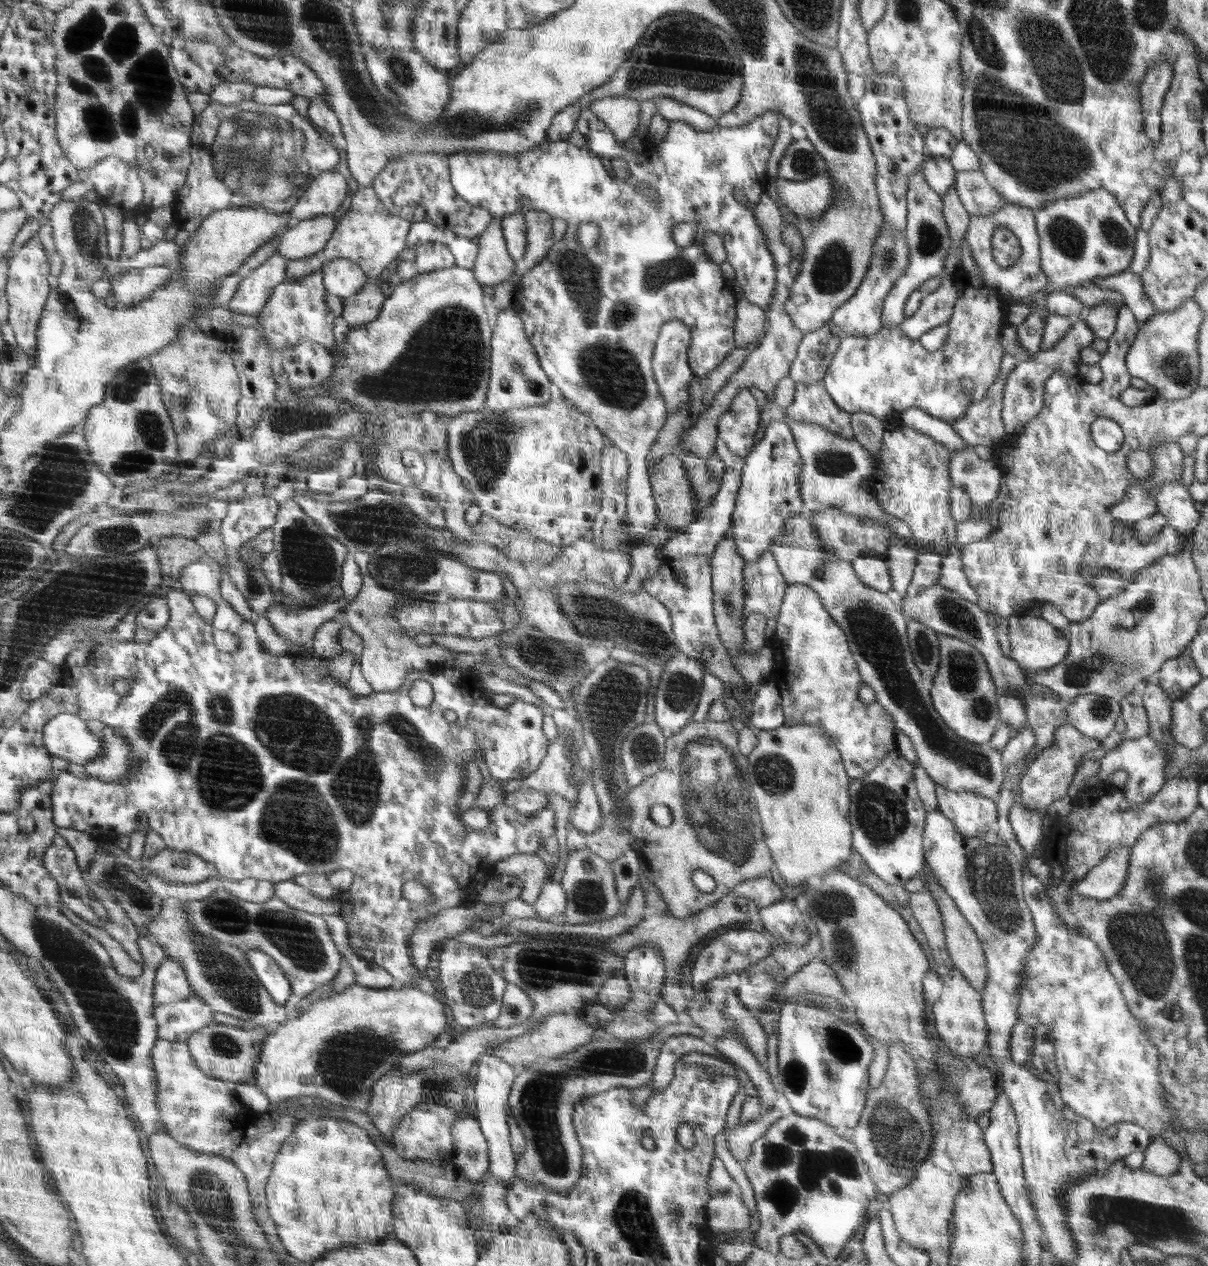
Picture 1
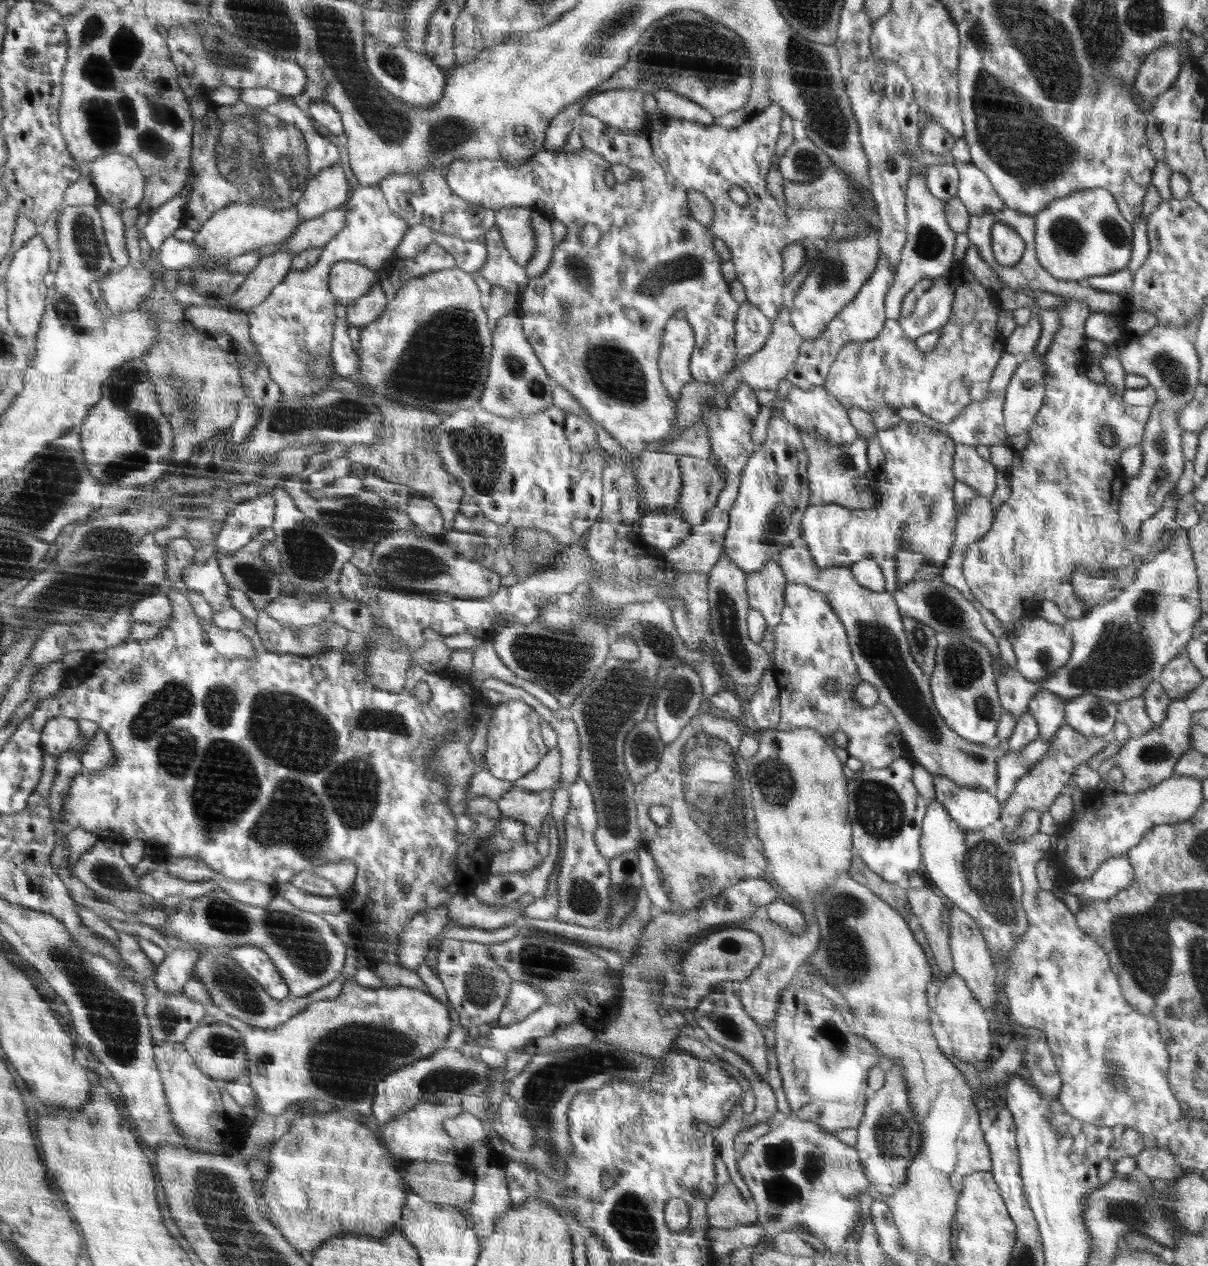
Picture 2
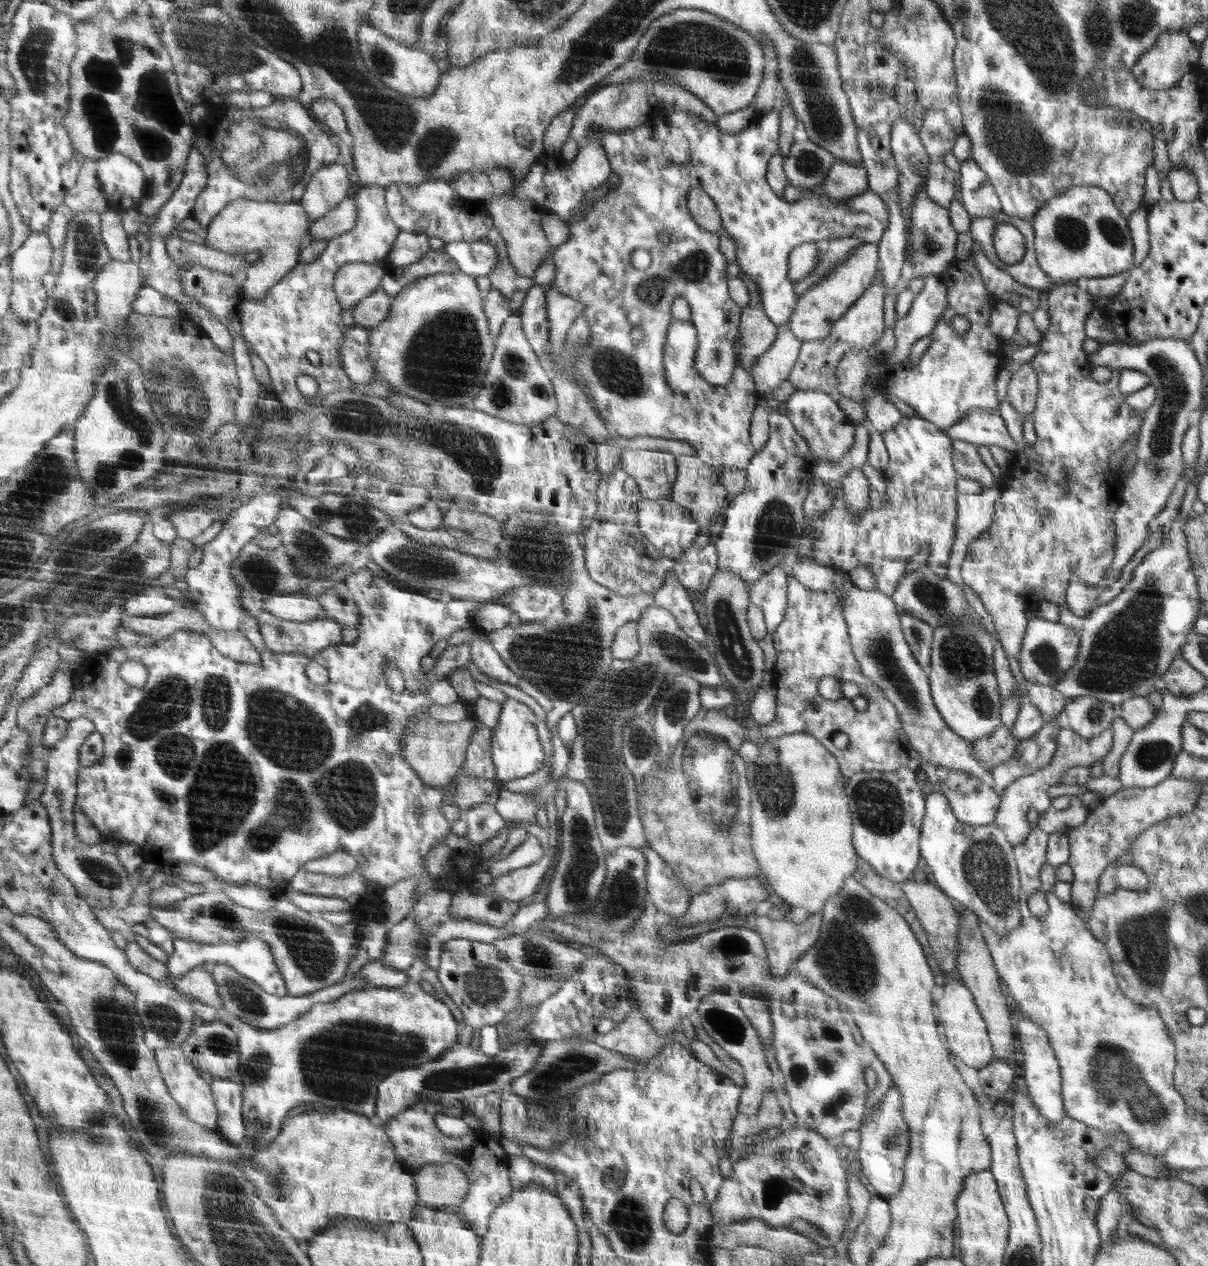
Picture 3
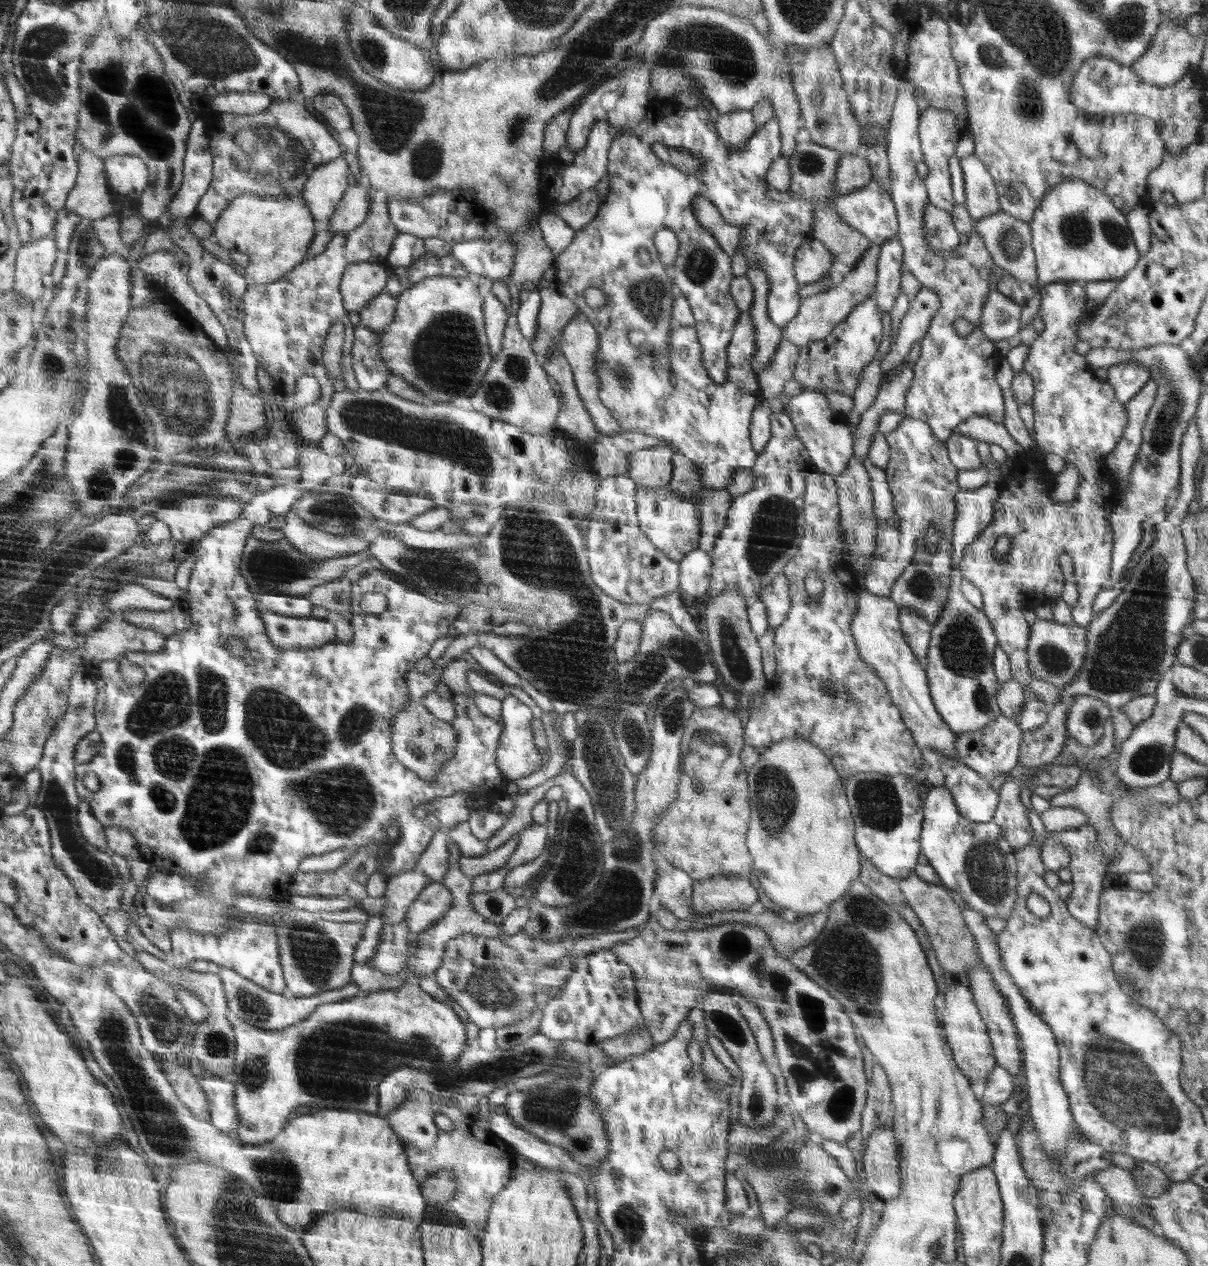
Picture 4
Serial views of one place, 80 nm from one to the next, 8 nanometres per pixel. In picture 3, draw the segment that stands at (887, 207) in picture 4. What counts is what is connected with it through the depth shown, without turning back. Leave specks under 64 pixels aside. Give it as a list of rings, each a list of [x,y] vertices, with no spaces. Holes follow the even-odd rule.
[[[779,102],[773,110],[770,110],[768,114],[757,117],[754,124],[746,130],[742,130],[740,134],[724,134],[722,130],[719,130],[714,123],[706,122],[703,118],[692,113],[686,113],[684,111],[673,111],[671,114],[665,112],[664,109],[657,108],[654,114],[646,124],[638,129],[614,131],[610,129],[597,128],[594,130],[588,130],[586,134],[587,144],[584,149],[579,149],[578,154],[574,159],[568,163],[564,163],[561,158],[551,157],[546,155],[544,159],[540,159],[535,165],[531,166],[531,169],[526,173],[526,176],[521,180],[521,183],[515,185],[513,178],[513,172],[508,169],[492,169],[487,173],[476,173],[474,169],[472,173],[468,171],[464,173],[458,173],[457,177],[454,177],[449,185],[456,191],[462,199],[469,200],[474,198],[476,202],[485,203],[486,199],[490,197],[504,197],[505,194],[513,194],[514,197],[522,200],[524,203],[534,204],[536,207],[544,207],[548,210],[548,215],[556,214],[562,220],[567,222],[569,226],[570,236],[569,239],[560,246],[553,247],[553,258],[555,264],[556,276],[554,280],[549,284],[547,288],[554,288],[560,294],[569,296],[574,300],[577,300],[582,306],[582,316],[586,316],[587,323],[589,324],[589,337],[586,348],[582,348],[575,357],[570,358],[565,352],[560,353],[559,360],[553,360],[550,349],[549,339],[549,326],[547,321],[547,300],[546,300],[546,288],[528,290],[526,292],[523,304],[520,306],[519,317],[524,318],[524,334],[528,334],[528,343],[532,342],[532,349],[536,350],[536,354],[540,354],[541,360],[545,361],[545,364],[549,365],[550,372],[567,372],[570,371],[577,382],[576,376],[582,376],[584,378],[583,383],[588,392],[592,395],[593,406],[595,410],[599,410],[599,416],[607,422],[612,433],[617,433],[624,438],[636,438],[637,436],[650,436],[652,438],[667,438],[676,439],[681,441],[691,442],[697,453],[695,454],[706,464],[710,464],[718,470],[718,474],[722,474],[722,470],[728,467],[730,469],[743,470],[748,466],[752,456],[756,454],[756,449],[752,446],[749,439],[749,430],[751,427],[751,420],[753,417],[754,409],[757,402],[760,399],[760,394],[757,392],[752,375],[744,370],[739,365],[739,353],[740,353],[740,340],[739,340],[739,320],[741,317],[741,308],[735,303],[730,295],[730,287],[727,285],[726,267],[728,262],[726,255],[723,251],[719,250],[719,234],[706,230],[699,225],[691,216],[691,212],[688,211],[688,191],[692,189],[702,189],[707,196],[714,202],[716,209],[719,211],[722,219],[723,231],[729,236],[735,244],[736,258],[735,261],[739,264],[741,274],[749,276],[756,282],[756,286],[759,288],[760,300],[762,308],[766,313],[766,316],[777,326],[788,322],[793,310],[795,309],[797,298],[799,297],[794,290],[793,280],[788,278],[788,257],[790,251],[799,244],[806,244],[808,242],[818,242],[818,240],[829,240],[829,238],[844,238],[846,236],[853,236],[864,240],[866,243],[874,243],[882,238],[887,222],[890,216],[888,209],[886,209],[886,203],[878,197],[878,195],[872,190],[868,189],[860,196],[854,197],[848,201],[836,201],[828,197],[807,197],[800,199],[794,203],[786,202],[782,198],[778,198],[776,193],[770,188],[768,181],[766,180],[767,166],[769,158],[778,153],[779,149],[779,129],[780,129],[780,115],[779,115]],[[616,173],[620,175],[620,180],[617,184],[612,186],[604,197],[598,198],[594,209],[590,210],[585,217],[578,222],[571,220],[572,215],[576,209],[580,209],[582,201],[586,196],[586,192],[592,192],[596,190],[598,186],[608,180],[610,174]],[[659,232],[665,232],[669,234],[670,242],[664,246],[659,239]],[[642,248],[649,252],[651,256],[651,264],[647,269],[635,269],[632,268],[631,254],[634,250]],[[677,296],[685,298],[688,301],[688,306],[691,306],[691,320],[690,321],[676,321],[672,314],[673,301]],[[632,328],[642,329],[642,338],[638,345],[636,340],[632,339]]]

